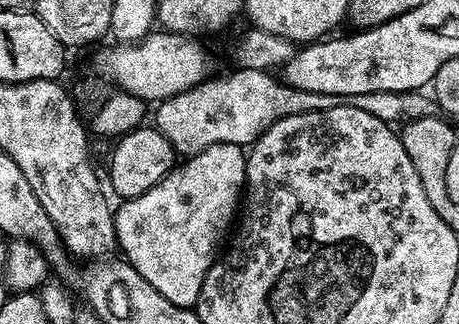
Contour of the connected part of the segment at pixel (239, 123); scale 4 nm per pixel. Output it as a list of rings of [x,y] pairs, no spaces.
[[[239,67],[234,73],[206,79],[199,85],[167,98],[157,105],[155,127],[175,146],[182,156],[199,154],[213,143],[232,143],[248,146],[256,142],[271,124],[286,115],[304,111],[327,111],[329,108],[352,107],[368,112],[382,122],[396,124],[412,119],[437,118],[441,115],[433,95],[425,91],[409,90],[406,93],[374,92],[359,95],[329,96],[327,93],[310,93],[292,89],[269,71]]]

